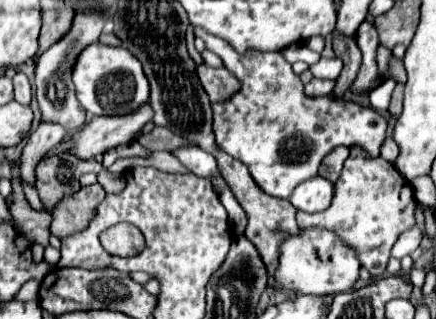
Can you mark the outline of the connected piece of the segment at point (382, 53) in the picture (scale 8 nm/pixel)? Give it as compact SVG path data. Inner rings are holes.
M378 45L378 49L376 49L376 63L378 63L380 73L382 73L382 75L386 75L388 79L392 79L390 71L388 71L390 59L392 59L392 51L390 51L388 47L384 47L384 45Z

